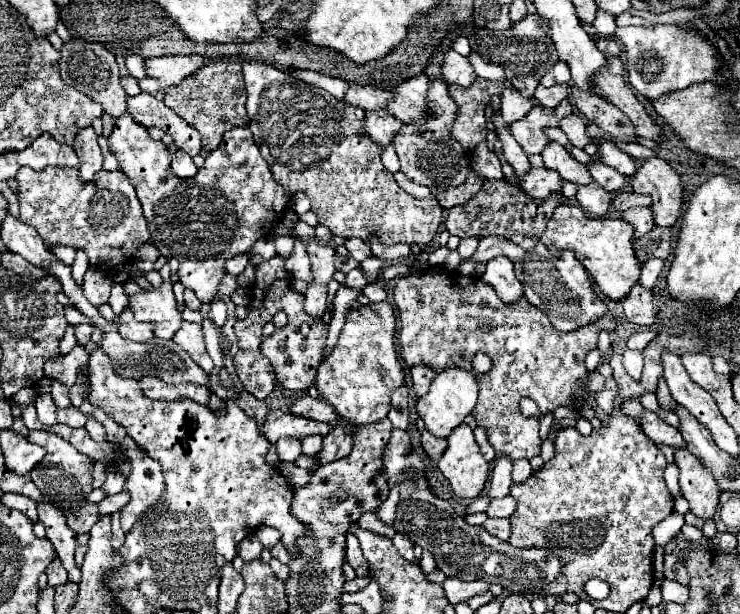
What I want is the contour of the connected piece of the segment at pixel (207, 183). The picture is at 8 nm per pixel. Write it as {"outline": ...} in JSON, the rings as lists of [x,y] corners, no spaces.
{"outline":[[[128,114],[116,120],[108,144],[120,162],[120,170],[130,178],[130,182],[136,188],[144,216],[148,220],[148,230],[154,246],[162,256],[178,258],[180,282],[186,288],[194,290],[194,294],[202,304],[212,302],[214,296],[218,294],[218,284],[226,276],[224,264],[238,254],[250,252],[250,248],[260,238],[270,236],[278,220],[278,212],[282,214],[286,206],[290,206],[290,196],[284,192],[280,184],[274,182],[272,172],[266,160],[262,158],[260,148],[256,146],[248,126],[236,126],[228,130],[222,138],[222,144],[208,154],[204,166],[192,178],[176,178],[170,168],[170,154],[166,146],[162,142],[152,140],[146,126],[136,124],[136,120],[132,120],[132,116]]]}

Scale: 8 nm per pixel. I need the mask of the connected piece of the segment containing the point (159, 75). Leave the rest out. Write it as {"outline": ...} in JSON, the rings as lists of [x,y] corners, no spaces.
{"outline":[[[188,54],[188,56],[160,56],[146,60],[146,74],[156,78],[160,88],[180,84],[184,78],[196,74],[198,68],[204,66],[204,56]]]}

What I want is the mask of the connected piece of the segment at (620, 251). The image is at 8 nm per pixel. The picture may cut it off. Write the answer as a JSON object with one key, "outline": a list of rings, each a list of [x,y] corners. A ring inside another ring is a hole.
{"outline":[[[560,204],[554,210],[552,218],[548,220],[548,226],[540,236],[540,242],[546,244],[550,252],[572,250],[576,258],[592,274],[602,294],[608,296],[610,300],[622,300],[624,296],[628,296],[632,284],[638,282],[640,272],[642,272],[642,264],[636,260],[632,234],[634,234],[634,228],[626,220],[592,218],[586,212],[582,212],[578,206]]]}

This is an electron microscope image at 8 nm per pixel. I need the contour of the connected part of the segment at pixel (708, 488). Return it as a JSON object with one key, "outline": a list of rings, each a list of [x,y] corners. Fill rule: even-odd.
{"outline":[[[676,448],[674,458],[676,466],[680,468],[680,490],[690,502],[690,512],[702,520],[712,520],[720,496],[712,474],[704,470],[700,460],[688,450]]]}

